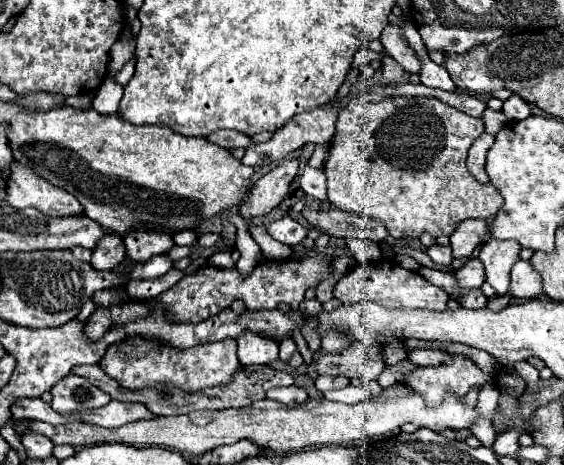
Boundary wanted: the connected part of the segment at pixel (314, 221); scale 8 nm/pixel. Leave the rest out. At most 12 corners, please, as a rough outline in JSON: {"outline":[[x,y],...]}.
{"outline":[[342,209],[314,211],[302,217],[338,239],[380,243],[388,235],[380,221]]}

